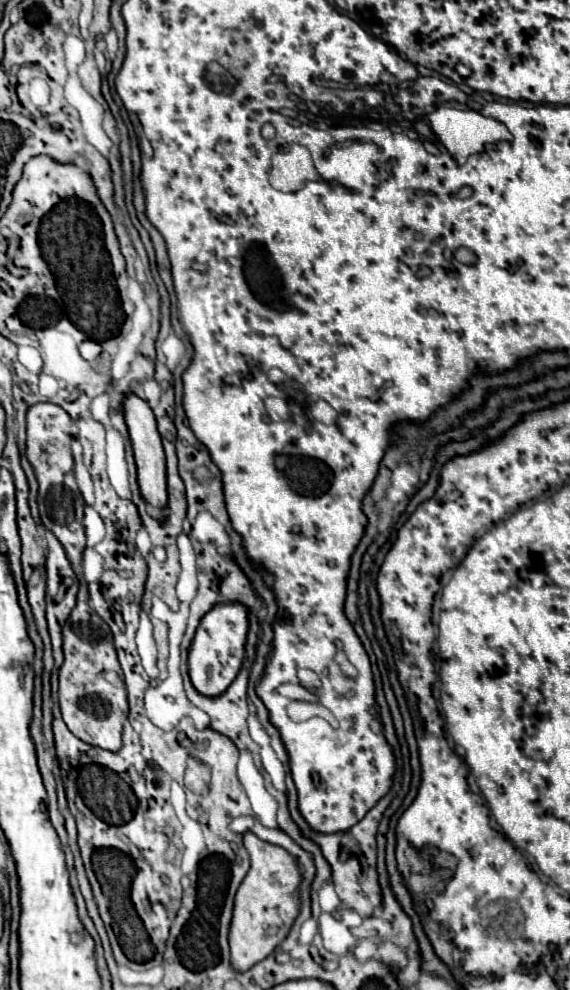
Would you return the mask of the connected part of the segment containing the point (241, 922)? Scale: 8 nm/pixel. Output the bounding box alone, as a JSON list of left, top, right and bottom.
[229,831,301,973]

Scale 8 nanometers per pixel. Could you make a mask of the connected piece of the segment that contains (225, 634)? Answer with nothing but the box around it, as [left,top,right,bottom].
[189,605,247,697]

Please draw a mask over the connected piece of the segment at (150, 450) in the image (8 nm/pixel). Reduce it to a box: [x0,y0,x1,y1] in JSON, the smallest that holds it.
[123,393,167,509]

